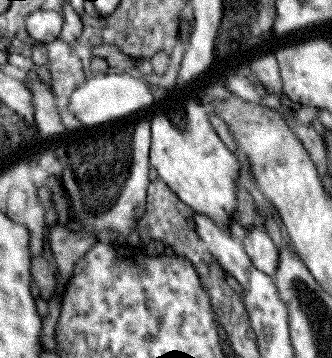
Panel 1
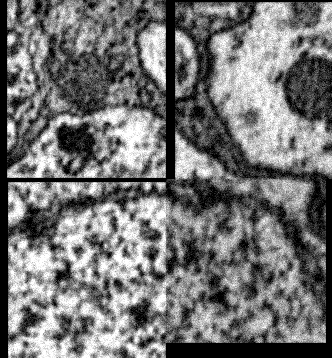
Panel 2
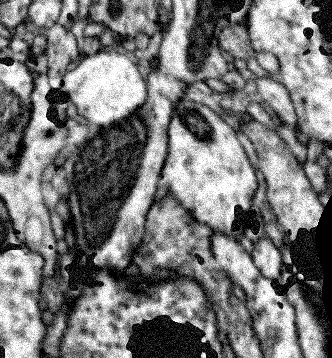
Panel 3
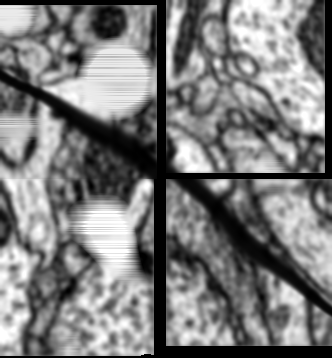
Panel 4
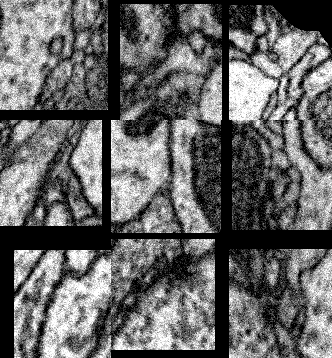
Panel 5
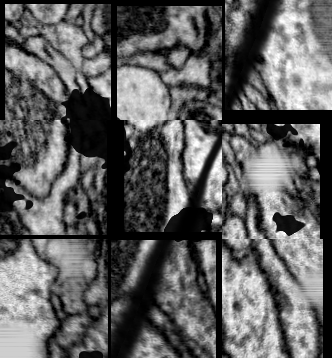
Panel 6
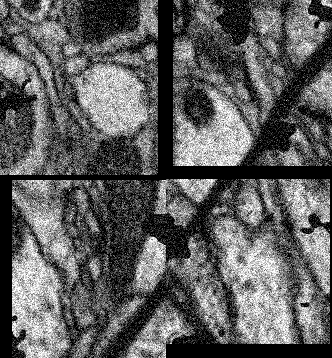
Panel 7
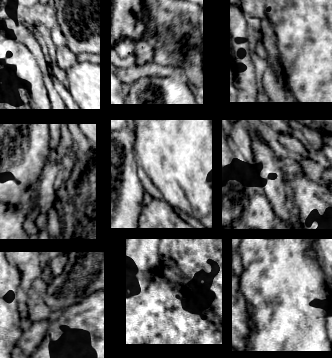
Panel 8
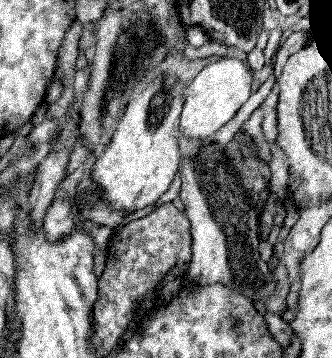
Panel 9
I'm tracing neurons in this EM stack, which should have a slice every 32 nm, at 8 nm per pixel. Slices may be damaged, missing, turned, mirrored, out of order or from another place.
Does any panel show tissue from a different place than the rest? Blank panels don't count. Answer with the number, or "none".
2

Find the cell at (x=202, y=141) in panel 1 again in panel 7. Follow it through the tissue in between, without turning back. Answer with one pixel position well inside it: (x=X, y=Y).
(x=215, y=157)

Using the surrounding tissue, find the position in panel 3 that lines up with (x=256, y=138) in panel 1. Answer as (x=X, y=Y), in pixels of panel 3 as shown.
(x=272, y=165)

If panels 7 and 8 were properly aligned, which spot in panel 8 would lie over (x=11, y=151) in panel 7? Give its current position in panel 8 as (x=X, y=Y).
(x=7, y=157)

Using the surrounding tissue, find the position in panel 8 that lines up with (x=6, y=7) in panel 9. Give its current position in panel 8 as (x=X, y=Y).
(x=331, y=3)

